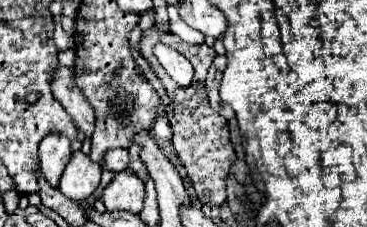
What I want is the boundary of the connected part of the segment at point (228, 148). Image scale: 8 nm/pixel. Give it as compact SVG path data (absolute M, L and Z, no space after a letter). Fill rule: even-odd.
M146 29L142 33L142 39L140 39L140 55L150 63L152 71L158 75L158 79L164 83L164 89L170 97L170 105L172 105L172 115L174 115L174 121L176 123L170 123L172 127L172 145L182 161L182 165L186 167L186 173L188 173L188 179L196 191L196 197L198 201L204 205L222 205L226 201L226 175L232 167L232 163L236 161L236 155L234 155L234 147L230 143L230 137L228 137L228 121L224 117L220 117L208 103L208 93L206 93L206 87L204 87L204 79L206 79L206 73L208 73L208 67L212 65L212 59L216 57L216 51L204 43L200 45L190 45L190 43L184 43L178 35L174 33L162 33L158 29ZM156 43L168 43L170 47L174 47L176 51L180 51L182 55L186 55L186 59L192 63L194 67L194 83L190 87L180 87L178 83L174 83L166 71L162 69L162 65L158 63L158 59L154 57L152 49Z

